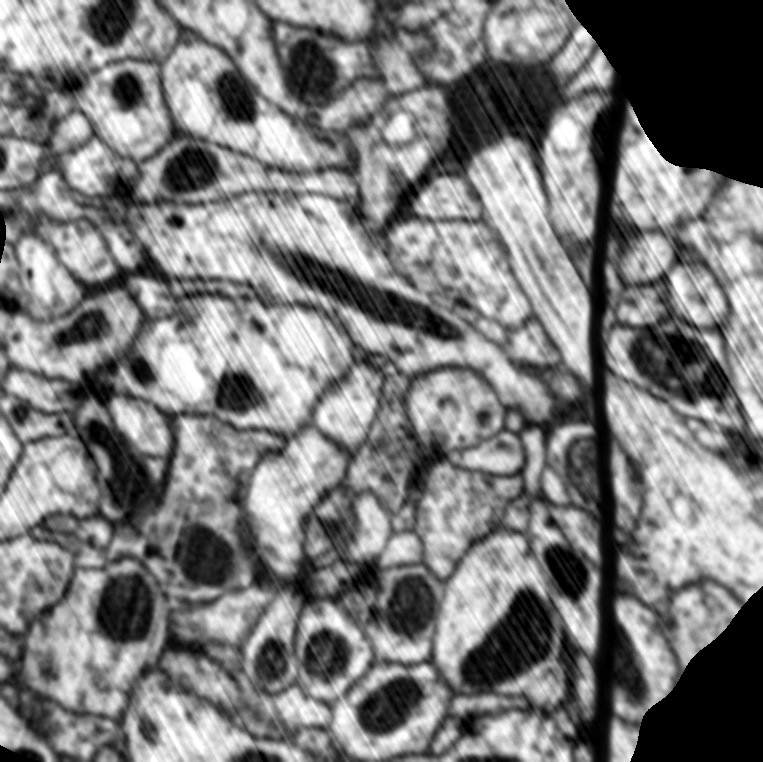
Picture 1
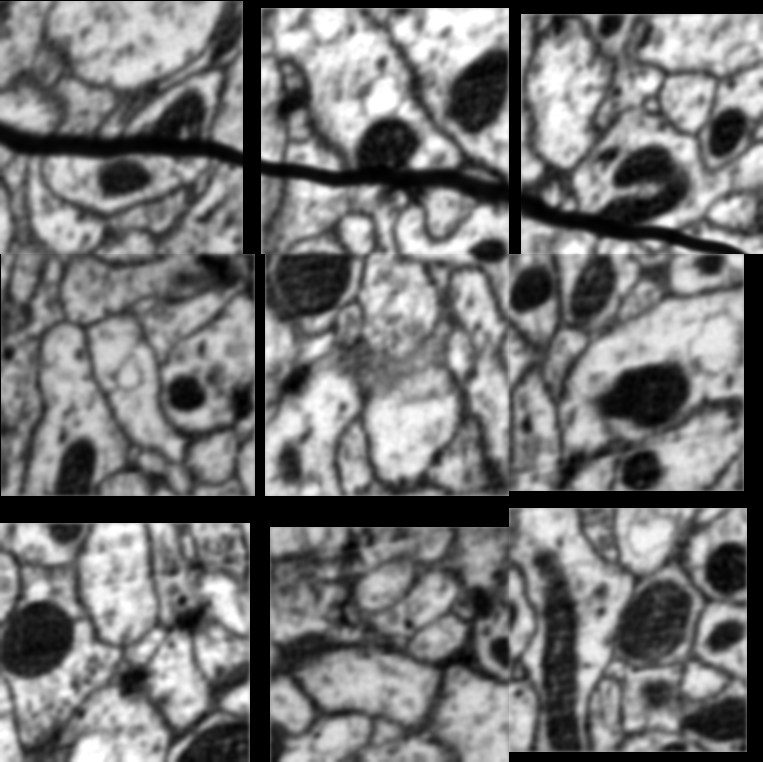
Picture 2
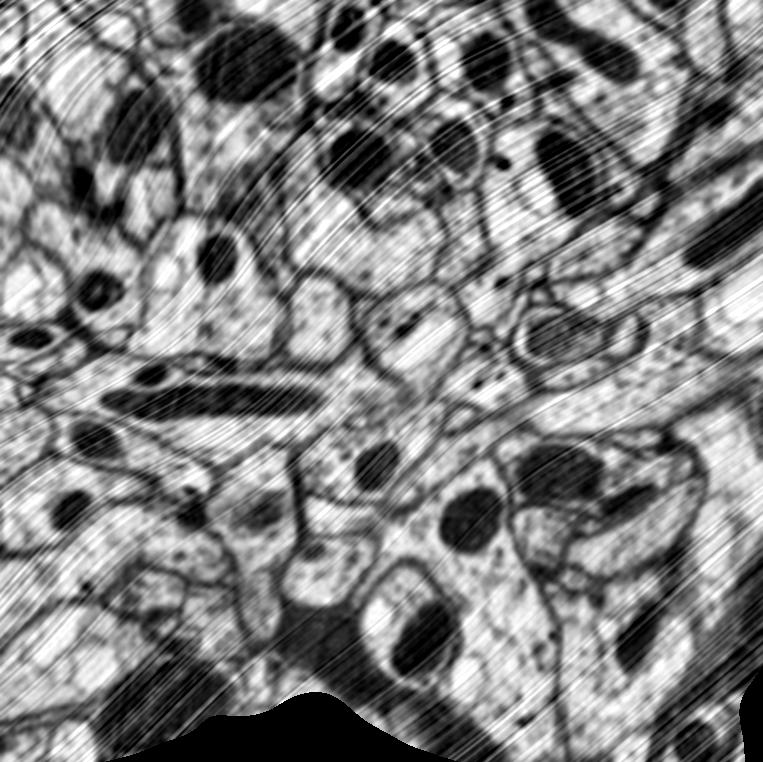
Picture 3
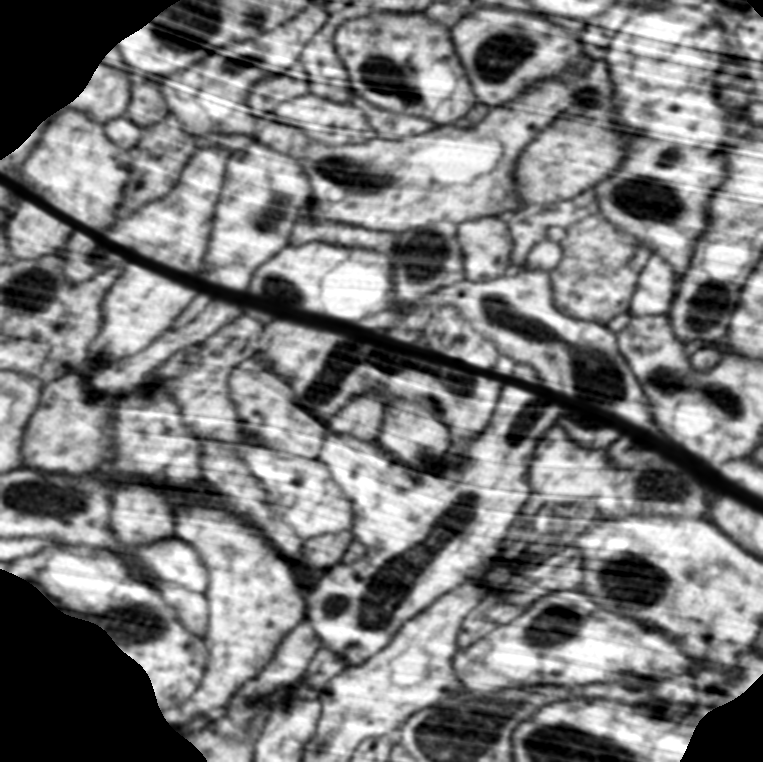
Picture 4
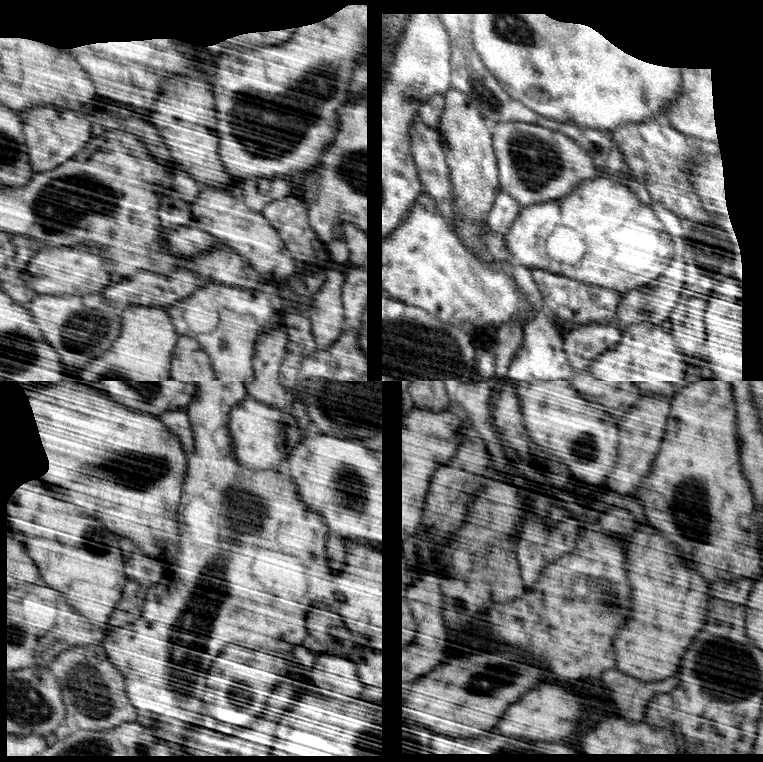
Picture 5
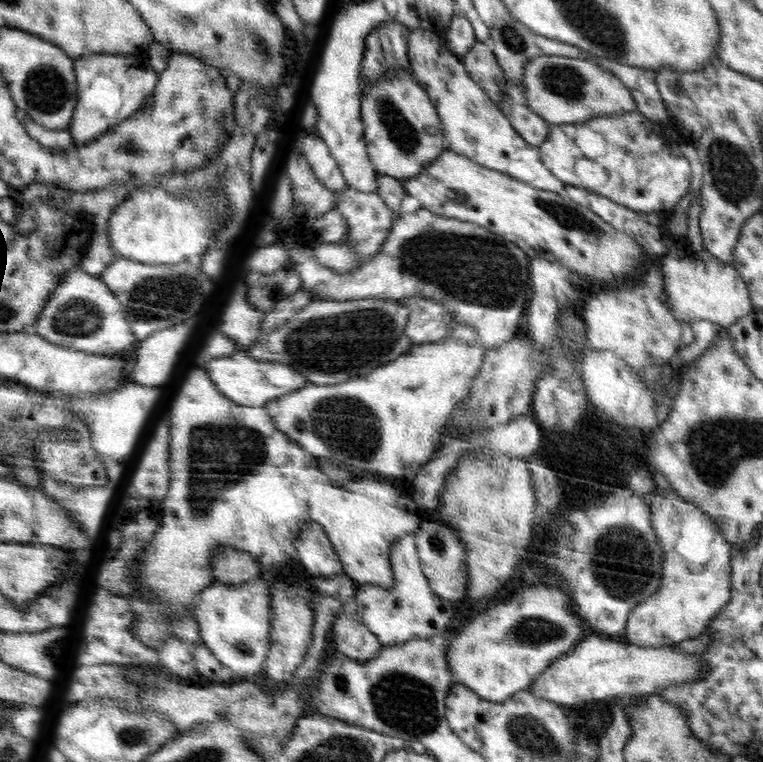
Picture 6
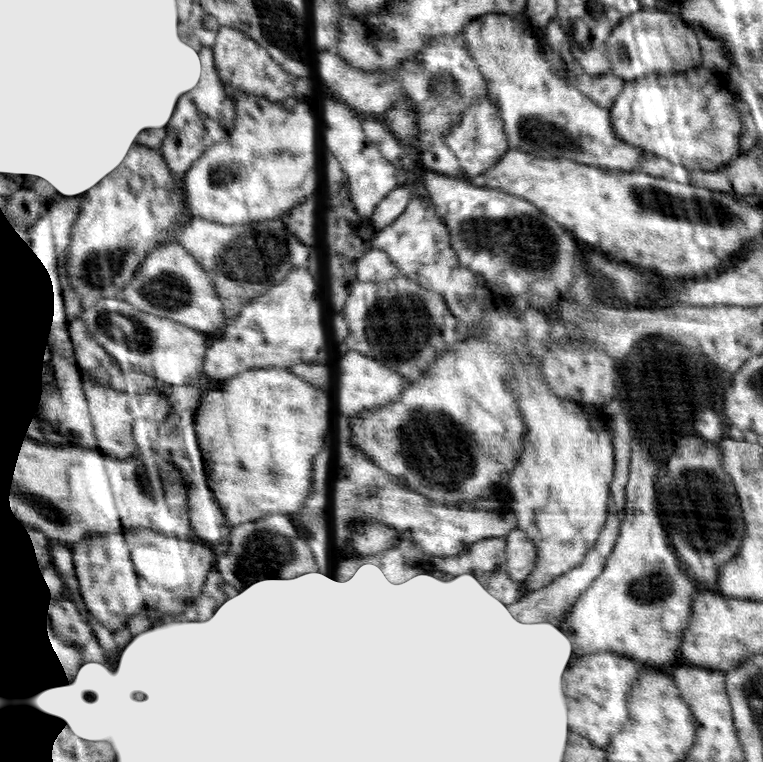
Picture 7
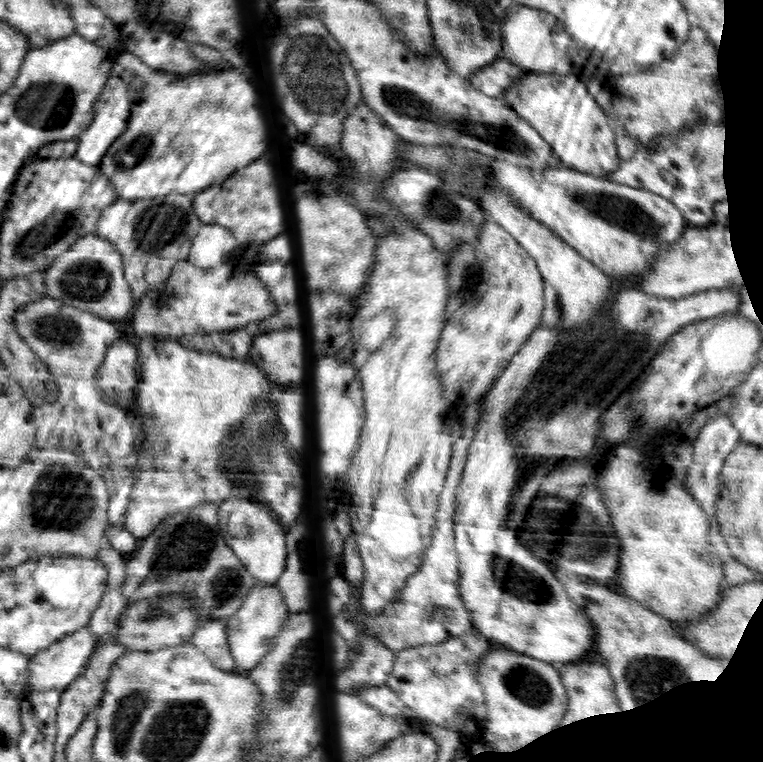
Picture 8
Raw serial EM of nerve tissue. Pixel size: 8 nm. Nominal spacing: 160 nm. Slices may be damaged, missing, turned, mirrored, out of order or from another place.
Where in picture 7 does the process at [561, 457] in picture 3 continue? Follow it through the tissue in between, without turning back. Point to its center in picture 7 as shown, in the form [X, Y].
[590, 18]

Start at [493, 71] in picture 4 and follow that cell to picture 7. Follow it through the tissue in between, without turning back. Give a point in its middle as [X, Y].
[645, 44]

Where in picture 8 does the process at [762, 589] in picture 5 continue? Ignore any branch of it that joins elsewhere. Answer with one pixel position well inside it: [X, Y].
[751, 505]

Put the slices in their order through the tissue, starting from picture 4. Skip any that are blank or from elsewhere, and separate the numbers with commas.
4, 2, 5, 6, 7, 8, 1, 3

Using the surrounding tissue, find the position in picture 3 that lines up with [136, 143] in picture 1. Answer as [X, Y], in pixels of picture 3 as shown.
[17, 428]

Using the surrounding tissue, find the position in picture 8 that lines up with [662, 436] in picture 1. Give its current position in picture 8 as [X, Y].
[398, 6]

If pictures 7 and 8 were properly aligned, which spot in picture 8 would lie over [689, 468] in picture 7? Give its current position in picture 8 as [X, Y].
[530, 487]

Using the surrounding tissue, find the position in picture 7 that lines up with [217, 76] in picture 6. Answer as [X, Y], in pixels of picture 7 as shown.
[260, 56]

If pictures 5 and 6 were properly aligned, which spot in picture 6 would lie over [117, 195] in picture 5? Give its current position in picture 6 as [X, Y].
[177, 149]

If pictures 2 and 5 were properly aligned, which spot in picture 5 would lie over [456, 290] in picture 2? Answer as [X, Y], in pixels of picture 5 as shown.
[285, 378]

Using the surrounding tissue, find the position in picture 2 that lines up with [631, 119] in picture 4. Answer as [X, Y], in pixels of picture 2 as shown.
[344, 83]

